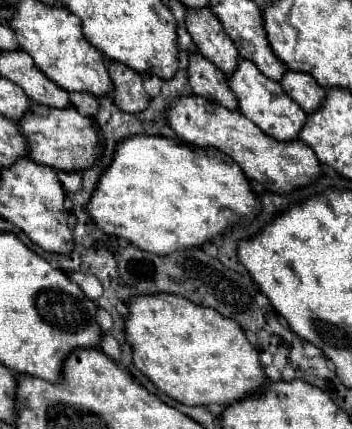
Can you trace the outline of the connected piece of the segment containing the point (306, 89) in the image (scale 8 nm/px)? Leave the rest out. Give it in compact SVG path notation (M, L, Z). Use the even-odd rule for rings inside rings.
M290 69L282 75L280 85L306 113L316 111L326 95L326 91L314 81L314 77Z

